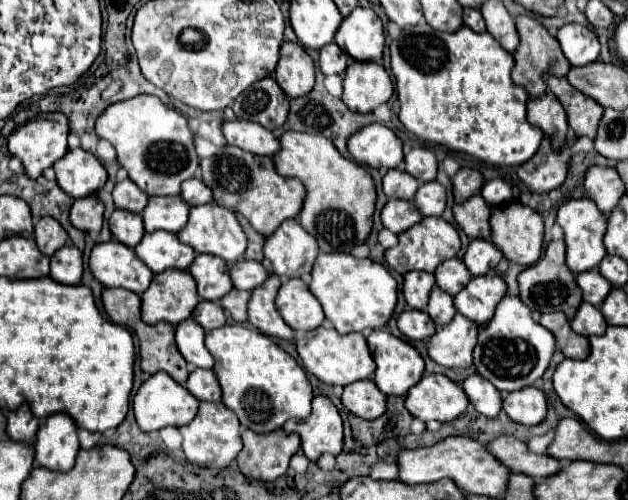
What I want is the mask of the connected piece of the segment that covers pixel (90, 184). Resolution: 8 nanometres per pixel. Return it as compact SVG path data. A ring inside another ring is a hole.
M83 149L69 151L53 165L57 185L73 199L95 195L107 181L107 171L99 159Z

